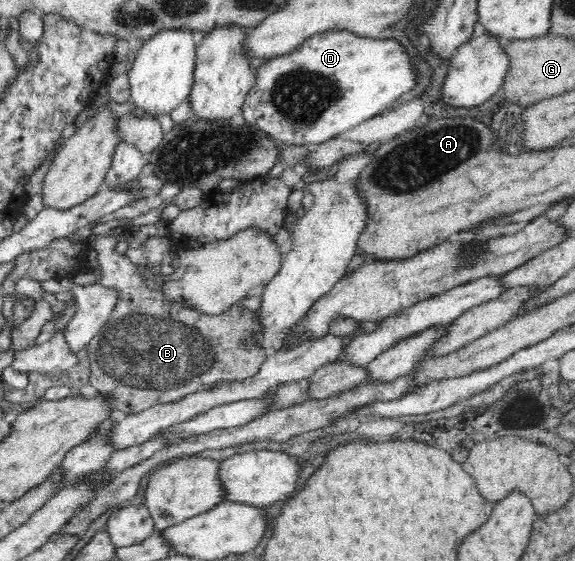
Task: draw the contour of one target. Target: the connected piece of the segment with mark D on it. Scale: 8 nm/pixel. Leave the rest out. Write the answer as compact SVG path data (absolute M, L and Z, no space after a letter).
M340 30L315 34L308 37L295 50L287 52L285 55L275 56L256 69L255 84L253 89L248 92L242 105L242 114L244 115L246 123L258 127L258 129L264 131L271 139L276 140L277 143L313 147L331 138L337 137L339 133L346 132L352 127L357 127L357 125L367 121L367 119L375 117L375 115L379 115L383 109L387 109L387 105L391 105L391 103L394 103L403 93L407 93L416 83L416 73L409 61L410 56L408 56L403 47L401 47L397 41L391 41L387 35L379 38L359 37L358 35L351 34L350 31Z

